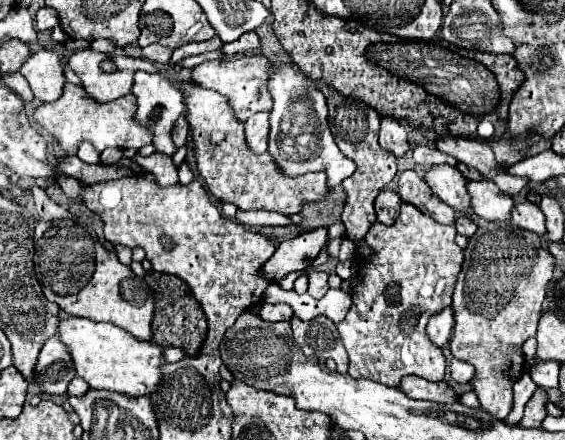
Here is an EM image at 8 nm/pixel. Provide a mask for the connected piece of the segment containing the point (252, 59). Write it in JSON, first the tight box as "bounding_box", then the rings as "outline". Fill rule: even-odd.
{"bounding_box":[192,53,272,123],"outline":[[[256,53],[256,55],[246,55],[230,61],[206,61],[202,65],[196,65],[192,69],[192,81],[206,89],[214,89],[222,93],[228,99],[234,111],[234,117],[240,123],[244,123],[254,113],[270,111],[270,93],[266,89],[266,83],[270,79],[270,69],[272,69],[270,59],[266,59],[262,53]]]}

